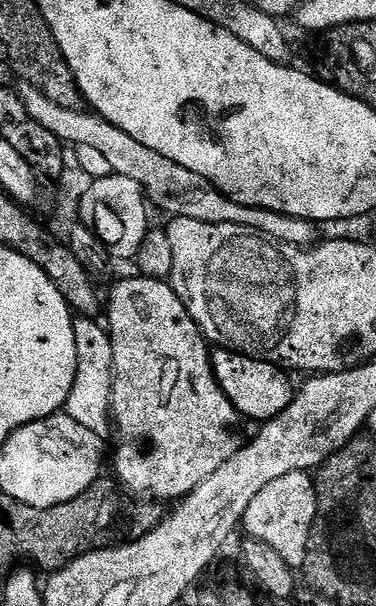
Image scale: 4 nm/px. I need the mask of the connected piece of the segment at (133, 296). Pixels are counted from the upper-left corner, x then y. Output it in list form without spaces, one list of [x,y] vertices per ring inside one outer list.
[[[132,274],[129,280],[118,281],[106,296],[106,316],[107,312],[106,327],[114,352],[111,419],[115,427],[116,424],[120,427],[120,436],[124,439],[116,448],[116,457],[110,460],[116,467],[115,479],[119,487],[125,493],[132,492],[128,494],[133,497],[151,498],[156,502],[179,501],[239,450],[242,417],[218,386],[212,372],[209,345],[171,283]]]

